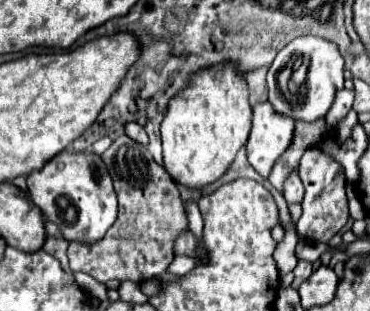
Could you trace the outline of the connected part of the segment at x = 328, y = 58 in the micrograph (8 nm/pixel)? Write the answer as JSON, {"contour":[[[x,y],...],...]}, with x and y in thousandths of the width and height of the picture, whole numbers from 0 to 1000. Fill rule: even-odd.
{"contour":[[[805,116],[789,135],[778,135],[751,180],[741,186],[730,225],[724,225],[724,289],[730,289],[730,328],[741,341],[746,360],[773,360],[784,367],[795,386],[827,386],[827,392],[849,392],[859,379],[876,379],[886,347],[897,341],[903,302],[930,283],[930,186],[914,161],[914,148],[903,148],[892,129],[876,129],[865,116]],[[795,174],[811,180],[832,180],[838,186],[838,212],[832,212],[832,244],[827,244],[827,309],[822,309],[822,334],[811,334],[800,354],[795,341],[768,315],[762,289],[751,283],[751,232],[762,225],[762,212],[773,212]]]}

